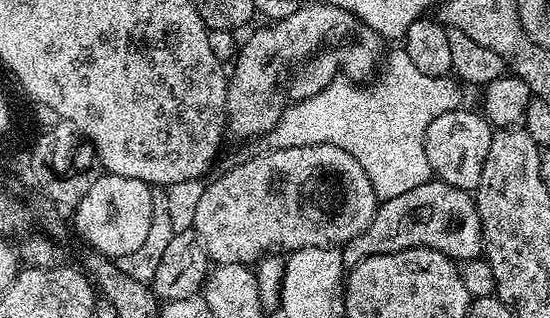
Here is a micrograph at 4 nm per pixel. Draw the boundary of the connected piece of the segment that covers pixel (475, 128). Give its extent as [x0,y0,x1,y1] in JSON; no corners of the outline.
[425,107,492,191]

